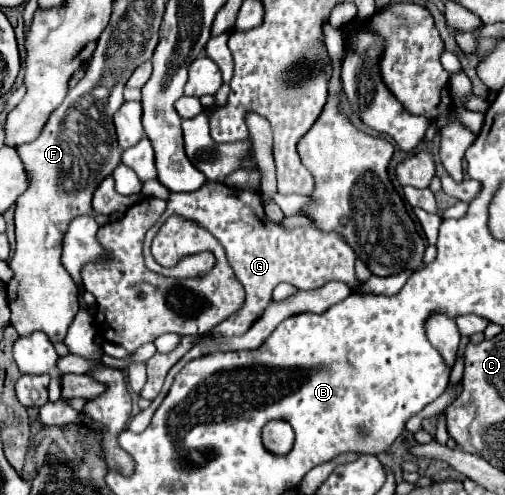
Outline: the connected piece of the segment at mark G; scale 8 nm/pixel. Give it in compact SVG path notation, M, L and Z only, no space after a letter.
M207 182L201 190L195 192L173 192L171 198L167 200L167 210L159 218L159 222L145 234L145 244L143 244L143 256L145 264L151 272L163 274L163 276L173 276L173 278L193 278L193 276L203 276L209 272L213 266L213 258L183 258L175 268L161 268L151 256L151 240L161 228L161 224L169 216L183 216L187 220L195 220L201 228L209 230L225 248L225 256L233 272L237 274L237 280L243 284L247 290L247 300L243 308L233 314L233 318L221 322L219 326L213 328L213 336L241 336L245 334L253 322L265 312L265 308L271 302L271 292L279 282L291 282L297 288L311 290L319 288L323 284L331 281L341 281L351 289L359 286L359 280L355 276L355 254L351 260L351 248L345 244L343 238L325 232L319 232L315 228L296 227L293 230L285 230L281 224L275 224L268 219L264 207L261 206L261 195L251 190L235 190L223 184Z

